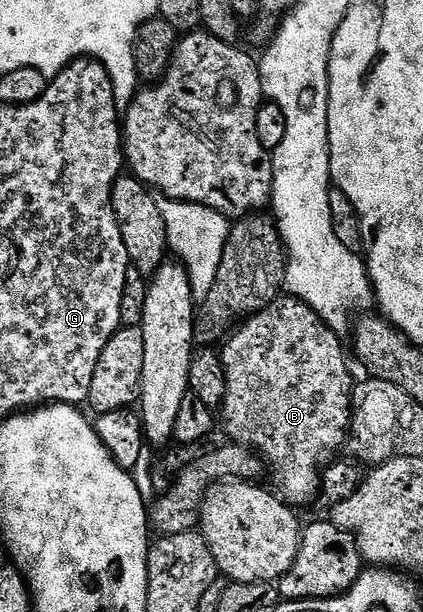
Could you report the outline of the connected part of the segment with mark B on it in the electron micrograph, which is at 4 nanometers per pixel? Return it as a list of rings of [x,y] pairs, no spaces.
[[[281,295],[263,311],[254,313],[236,331],[230,332],[229,342],[219,349],[226,379],[223,412],[225,425],[233,436],[230,438],[273,464],[274,490],[281,500],[293,507],[316,498],[322,465],[347,441],[355,380],[349,374],[349,361],[337,337],[340,337],[338,330],[311,311],[311,307],[296,297]]]

